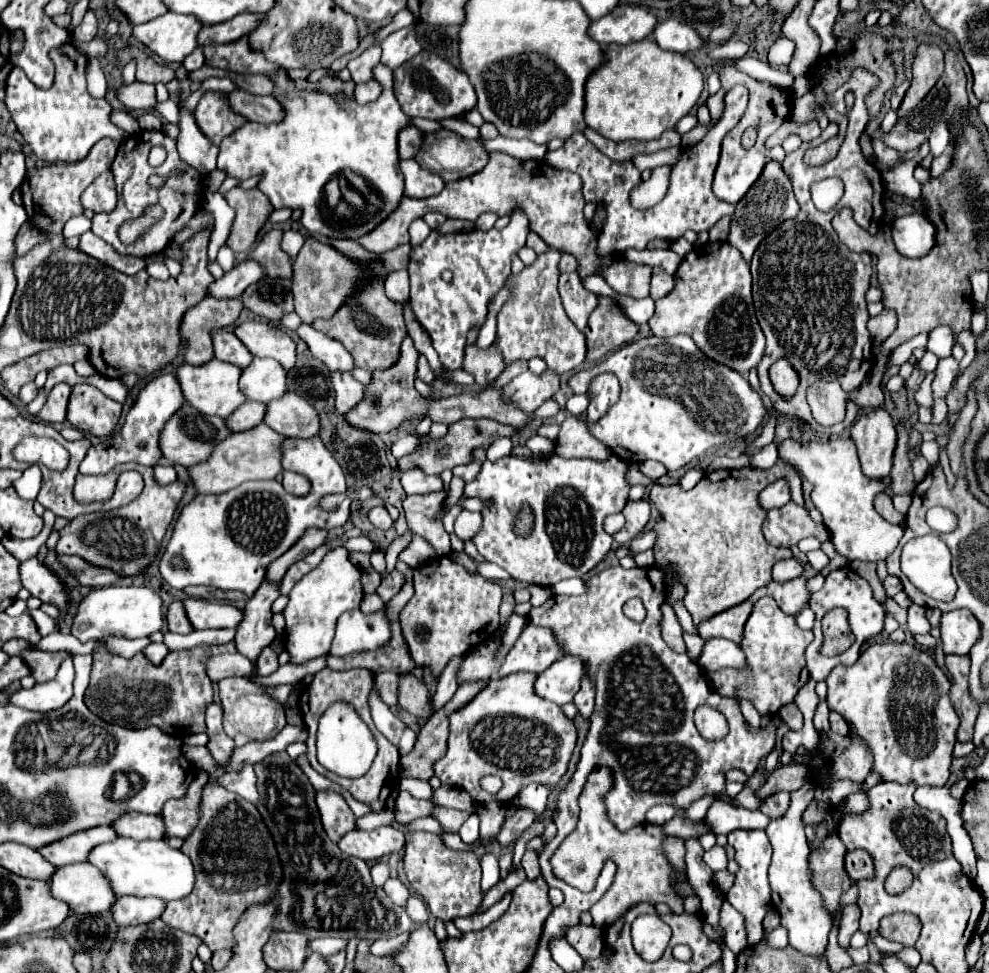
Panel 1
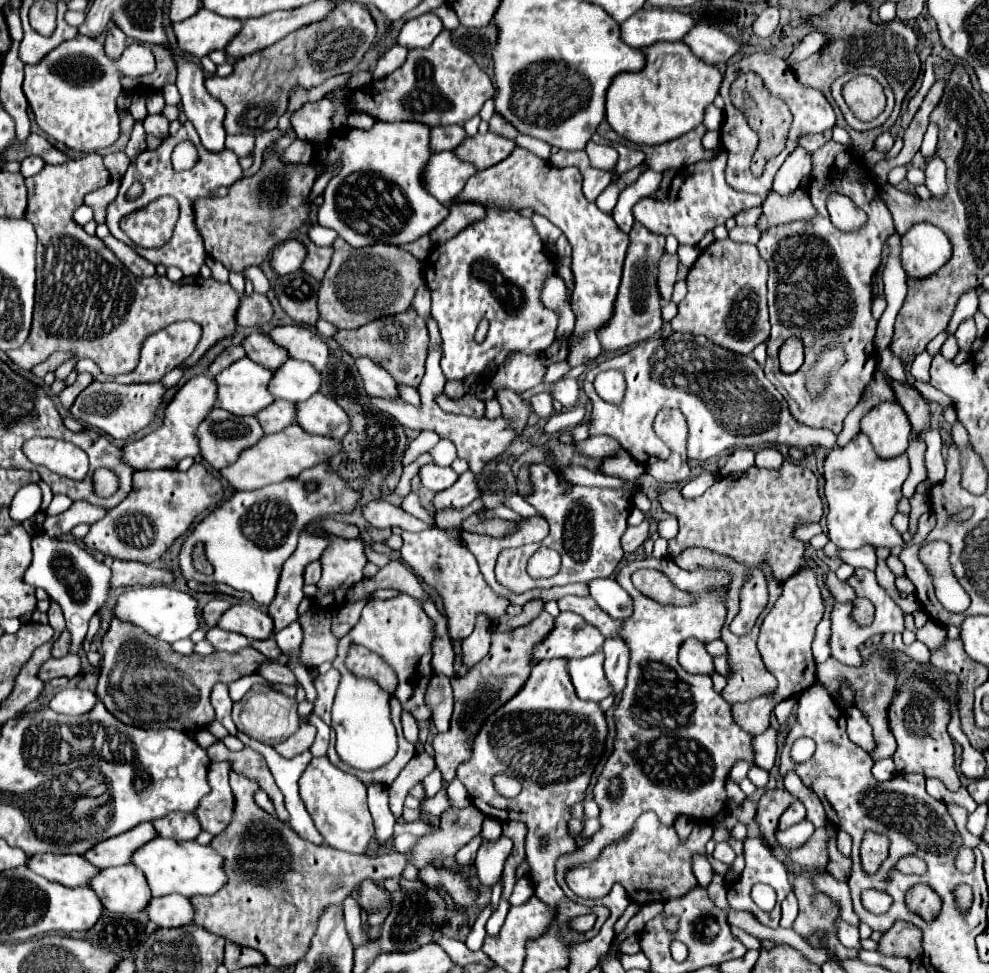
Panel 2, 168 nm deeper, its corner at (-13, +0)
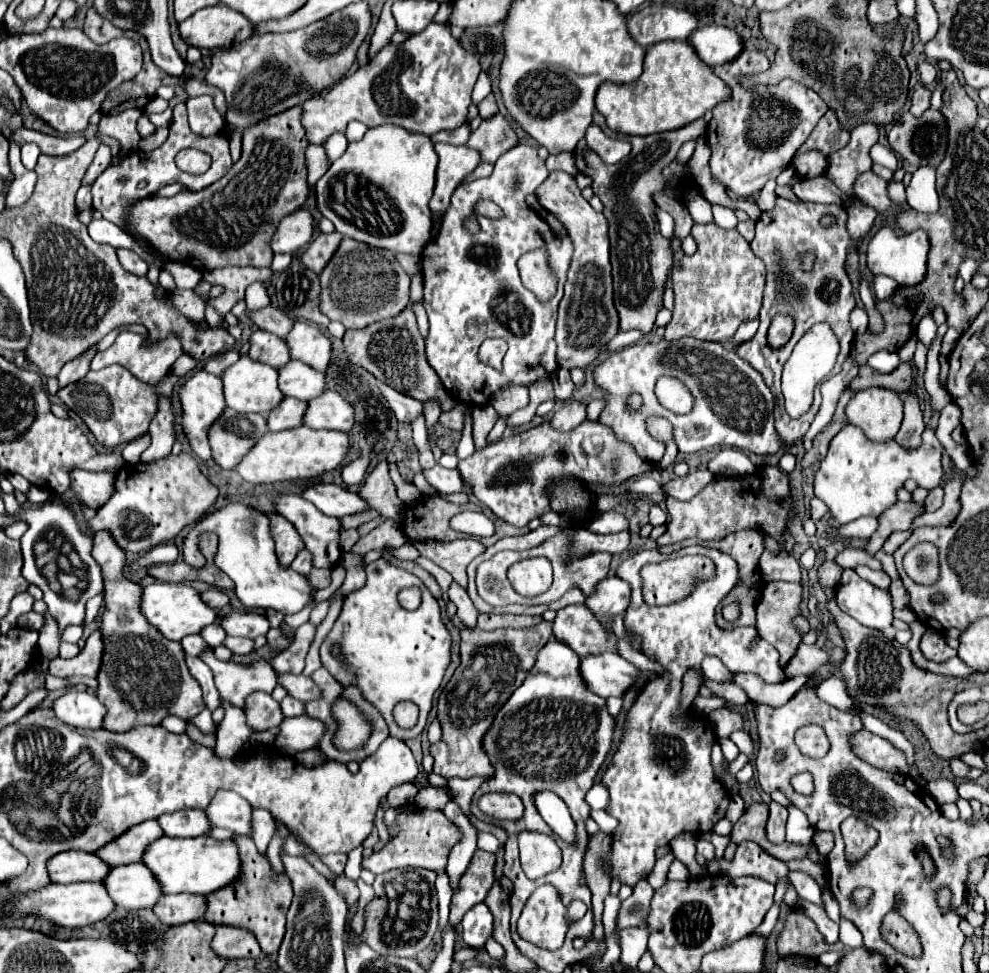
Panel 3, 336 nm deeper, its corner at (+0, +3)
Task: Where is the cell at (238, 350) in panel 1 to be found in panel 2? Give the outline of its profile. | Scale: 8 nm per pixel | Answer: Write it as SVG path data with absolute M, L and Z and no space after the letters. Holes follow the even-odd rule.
M254 332L242 342L246 356L256 360L258 364L264 364L270 370L278 370L290 356L288 350L278 346L268 334L264 332Z

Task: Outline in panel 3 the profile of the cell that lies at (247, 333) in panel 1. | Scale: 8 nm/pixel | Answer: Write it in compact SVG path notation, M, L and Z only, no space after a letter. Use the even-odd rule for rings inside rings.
M297 321L287 333L285 343L291 351L291 359L299 359L313 369L325 371L331 355L331 341L315 325L307 321Z

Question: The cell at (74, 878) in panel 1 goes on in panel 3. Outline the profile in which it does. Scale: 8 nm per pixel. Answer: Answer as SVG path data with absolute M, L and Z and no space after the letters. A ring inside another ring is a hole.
M143 863L119 865L101 883L115 905L123 909L151 909L161 895L153 873Z

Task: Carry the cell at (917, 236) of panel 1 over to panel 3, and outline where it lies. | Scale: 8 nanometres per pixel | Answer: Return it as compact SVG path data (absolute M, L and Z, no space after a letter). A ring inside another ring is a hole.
M881 227L869 239L867 247L867 265L875 275L887 275L895 279L899 285L917 285L923 281L927 271L927 255L929 255L929 237L919 229L913 233L897 235L893 227Z

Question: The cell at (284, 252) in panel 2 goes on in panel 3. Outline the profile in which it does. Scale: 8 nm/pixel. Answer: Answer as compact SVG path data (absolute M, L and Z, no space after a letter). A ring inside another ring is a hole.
M297 209L295 213L287 215L279 223L271 239L273 253L291 253L291 255L299 253L303 245L309 243L313 235L313 227L315 227L315 221L305 209Z

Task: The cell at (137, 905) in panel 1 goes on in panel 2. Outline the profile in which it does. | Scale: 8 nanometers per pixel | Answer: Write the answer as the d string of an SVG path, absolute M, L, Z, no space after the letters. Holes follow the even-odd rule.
M180 894L154 898L146 910L150 920L164 928L178 928L184 924L192 924L194 920L194 906Z

